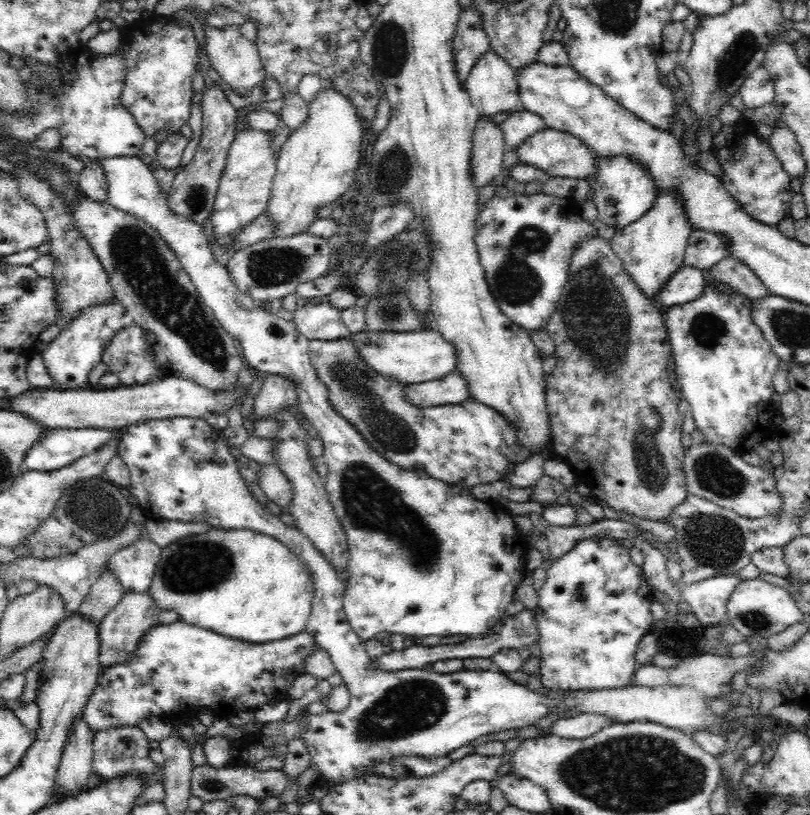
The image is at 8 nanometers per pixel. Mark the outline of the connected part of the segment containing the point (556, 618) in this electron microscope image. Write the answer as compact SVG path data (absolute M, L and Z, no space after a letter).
M608 537L580 540L572 549L553 560L547 571L546 584L537 593L540 594L538 610L532 611L539 628L537 643L541 652L538 670L541 679L537 685L579 691L626 688L633 683L638 667L634 654L638 650L638 643L654 623L650 610L654 593L644 579L642 567L631 559L630 550L621 544L621 540Z

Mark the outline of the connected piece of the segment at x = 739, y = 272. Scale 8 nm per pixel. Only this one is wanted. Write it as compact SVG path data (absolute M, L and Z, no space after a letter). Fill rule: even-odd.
M731 255L708 270L706 275L717 284L729 285L752 302L763 301L772 295L750 268L739 263Z

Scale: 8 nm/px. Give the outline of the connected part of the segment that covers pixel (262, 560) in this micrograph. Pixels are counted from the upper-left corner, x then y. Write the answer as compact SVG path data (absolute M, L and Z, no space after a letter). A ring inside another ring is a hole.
M216 529L165 547L147 592L158 611L173 610L185 623L264 644L304 632L314 585L303 561L274 537L249 529Z

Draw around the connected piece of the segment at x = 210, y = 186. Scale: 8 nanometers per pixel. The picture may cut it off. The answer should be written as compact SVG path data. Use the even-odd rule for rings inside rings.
M213 83L204 89L200 106L202 111L202 135L198 148L190 163L184 166L175 176L171 191L167 197L168 208L179 217L187 217L202 225L212 212L214 198L216 198L216 188L220 174L224 170L226 162L226 152L237 132L239 121L237 109L230 104L230 101L223 93L222 89Z

